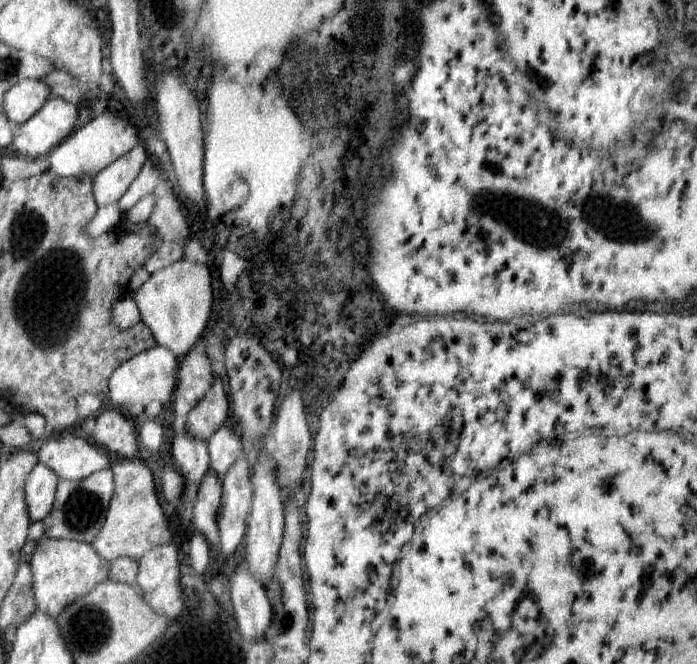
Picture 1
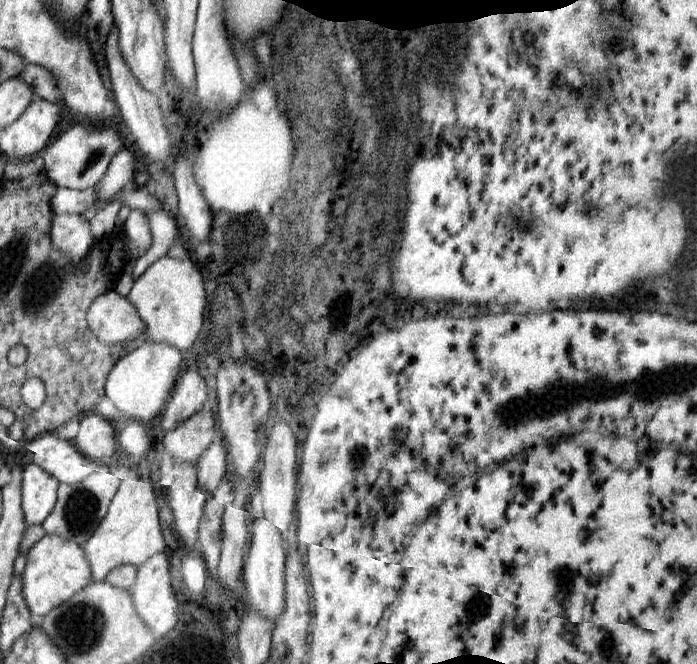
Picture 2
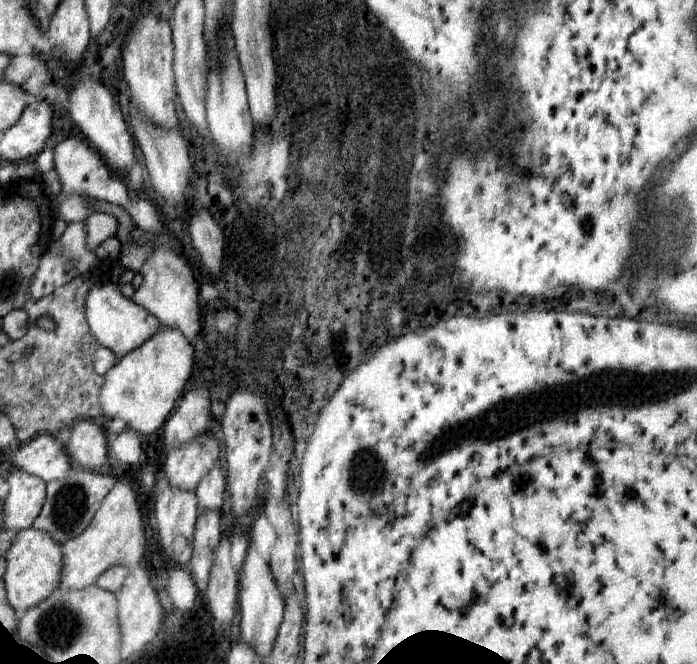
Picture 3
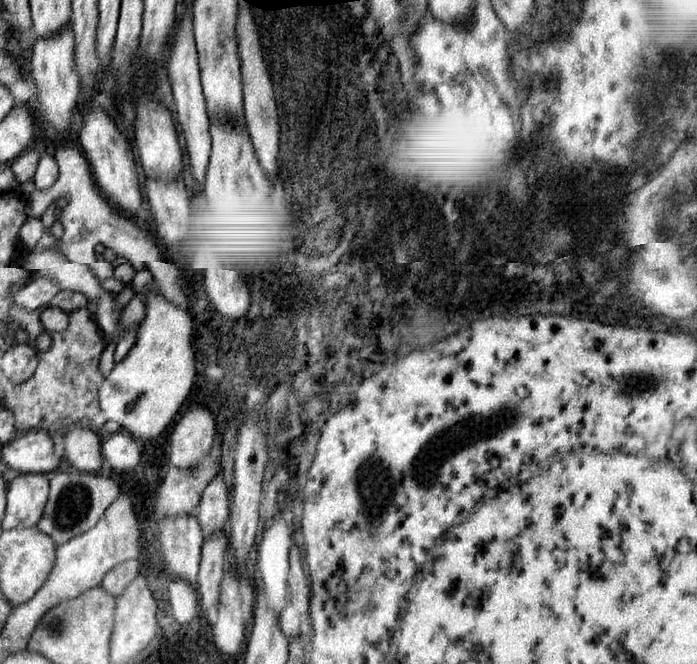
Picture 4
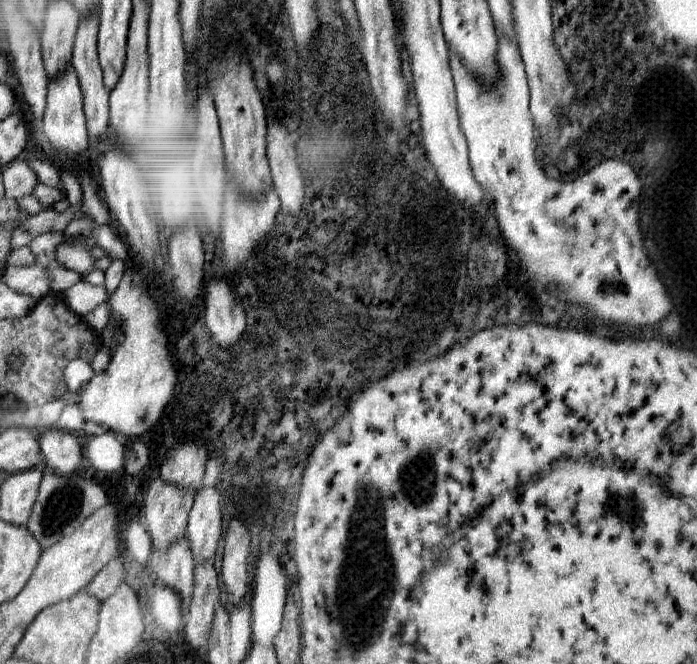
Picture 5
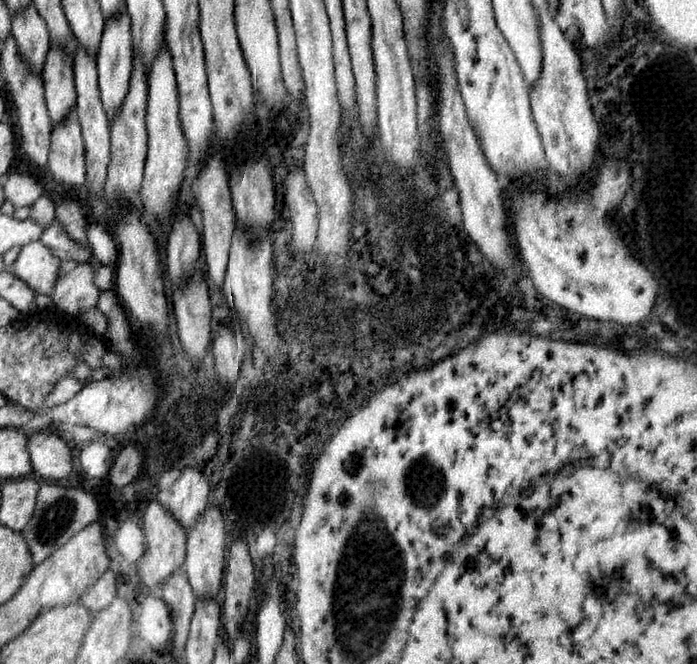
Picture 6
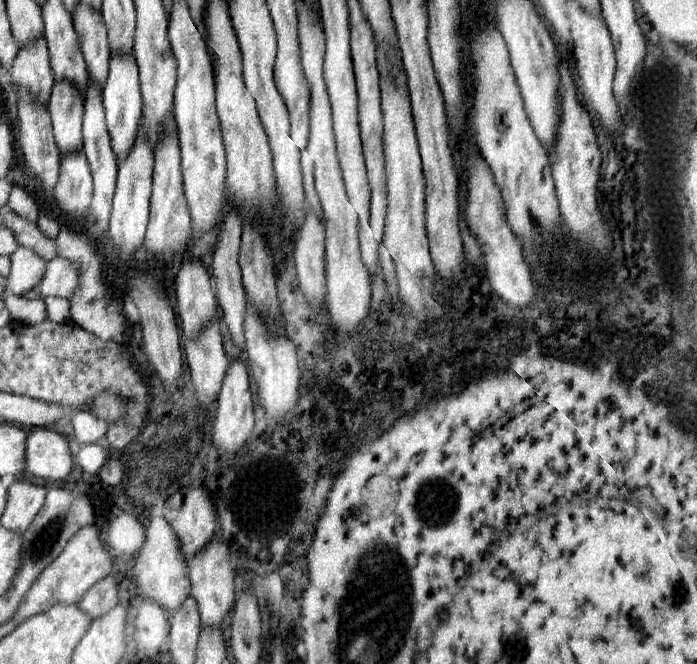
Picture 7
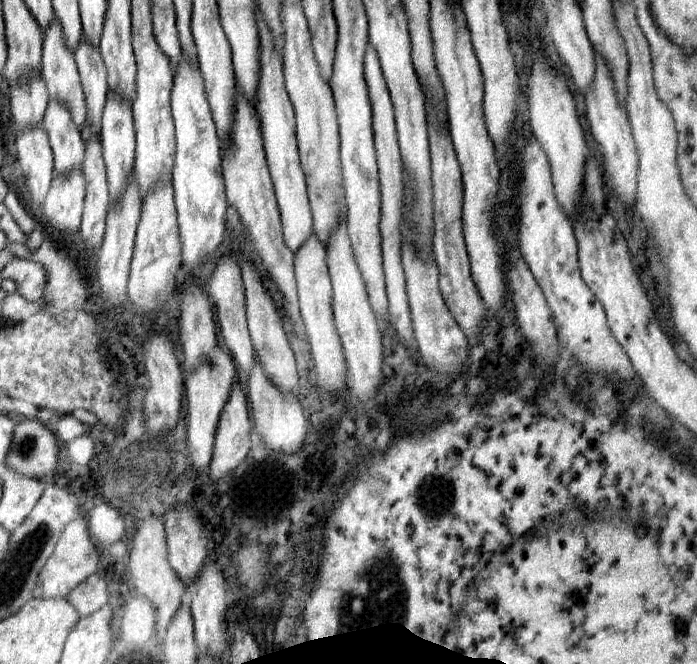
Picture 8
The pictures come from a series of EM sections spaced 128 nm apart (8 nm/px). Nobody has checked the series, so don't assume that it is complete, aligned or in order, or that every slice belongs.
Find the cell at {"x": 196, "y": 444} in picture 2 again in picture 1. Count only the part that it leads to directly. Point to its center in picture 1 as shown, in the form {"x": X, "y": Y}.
{"x": 213, "y": 410}

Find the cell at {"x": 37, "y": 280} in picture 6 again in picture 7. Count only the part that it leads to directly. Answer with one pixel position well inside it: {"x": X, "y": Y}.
{"x": 28, "y": 269}

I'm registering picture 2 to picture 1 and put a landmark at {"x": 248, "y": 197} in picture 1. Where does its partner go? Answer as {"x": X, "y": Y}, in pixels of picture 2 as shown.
{"x": 242, "y": 196}

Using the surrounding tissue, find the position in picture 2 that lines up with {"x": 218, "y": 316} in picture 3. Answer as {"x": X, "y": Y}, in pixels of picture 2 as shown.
{"x": 212, "y": 315}

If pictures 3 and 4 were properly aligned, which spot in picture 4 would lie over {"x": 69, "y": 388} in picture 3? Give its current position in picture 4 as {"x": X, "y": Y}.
{"x": 76, "y": 388}

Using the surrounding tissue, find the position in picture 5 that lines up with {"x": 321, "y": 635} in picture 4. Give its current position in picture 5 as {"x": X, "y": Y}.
{"x": 314, "y": 635}

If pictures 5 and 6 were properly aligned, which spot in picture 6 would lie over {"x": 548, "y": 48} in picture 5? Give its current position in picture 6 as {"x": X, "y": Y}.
{"x": 548, "y": 41}

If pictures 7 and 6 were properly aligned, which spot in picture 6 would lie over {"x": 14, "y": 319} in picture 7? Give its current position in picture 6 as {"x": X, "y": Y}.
{"x": 9, "y": 320}

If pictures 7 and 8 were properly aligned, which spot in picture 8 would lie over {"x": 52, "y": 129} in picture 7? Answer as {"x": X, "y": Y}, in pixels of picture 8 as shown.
{"x": 47, "y": 123}

